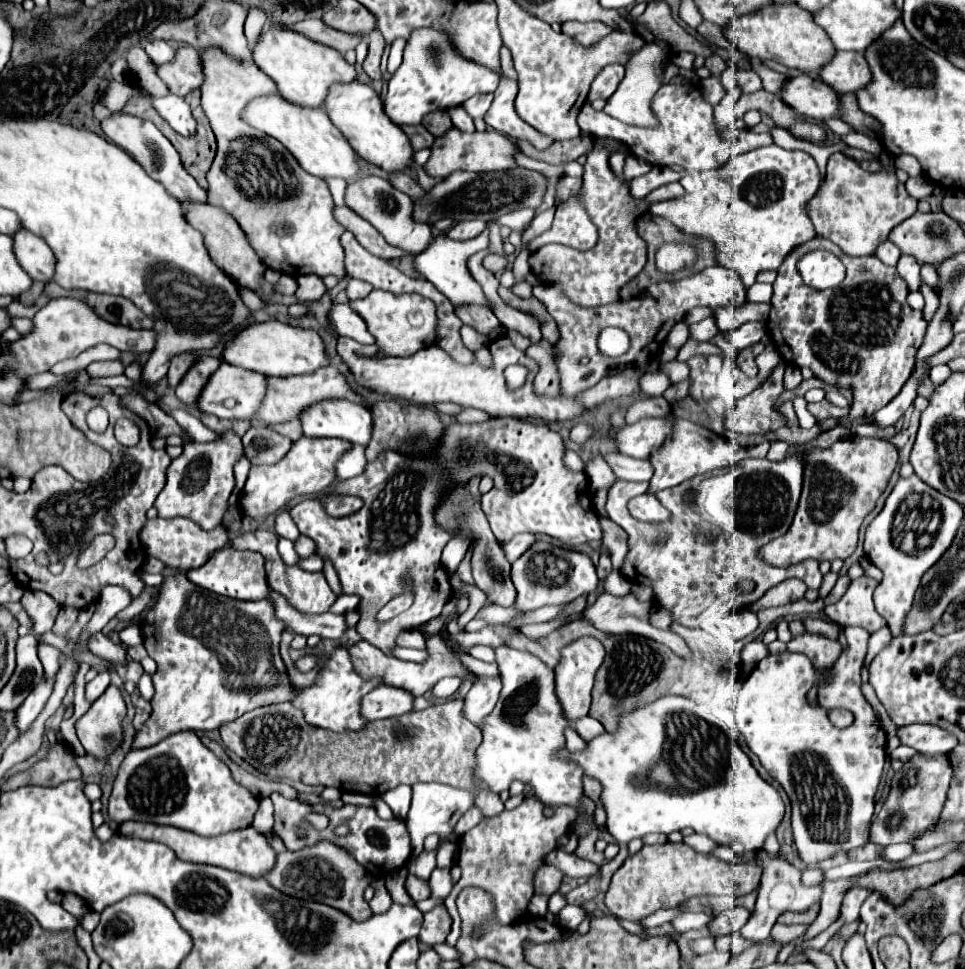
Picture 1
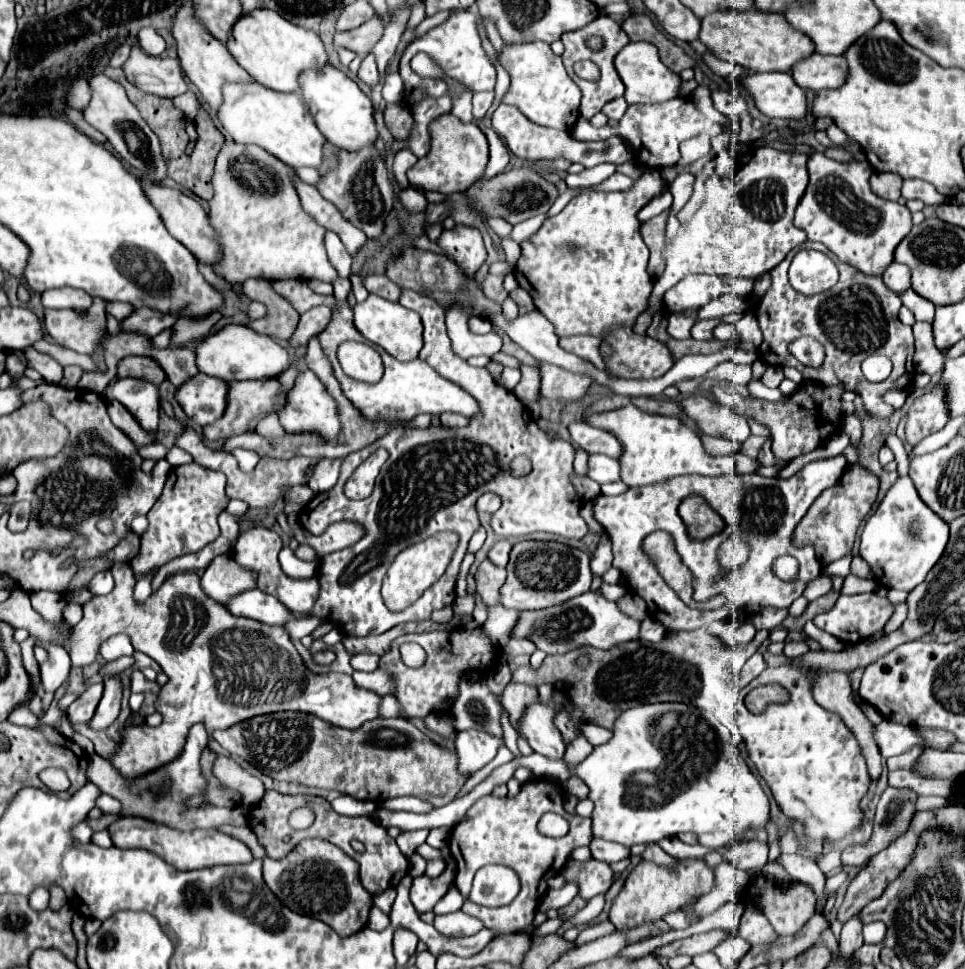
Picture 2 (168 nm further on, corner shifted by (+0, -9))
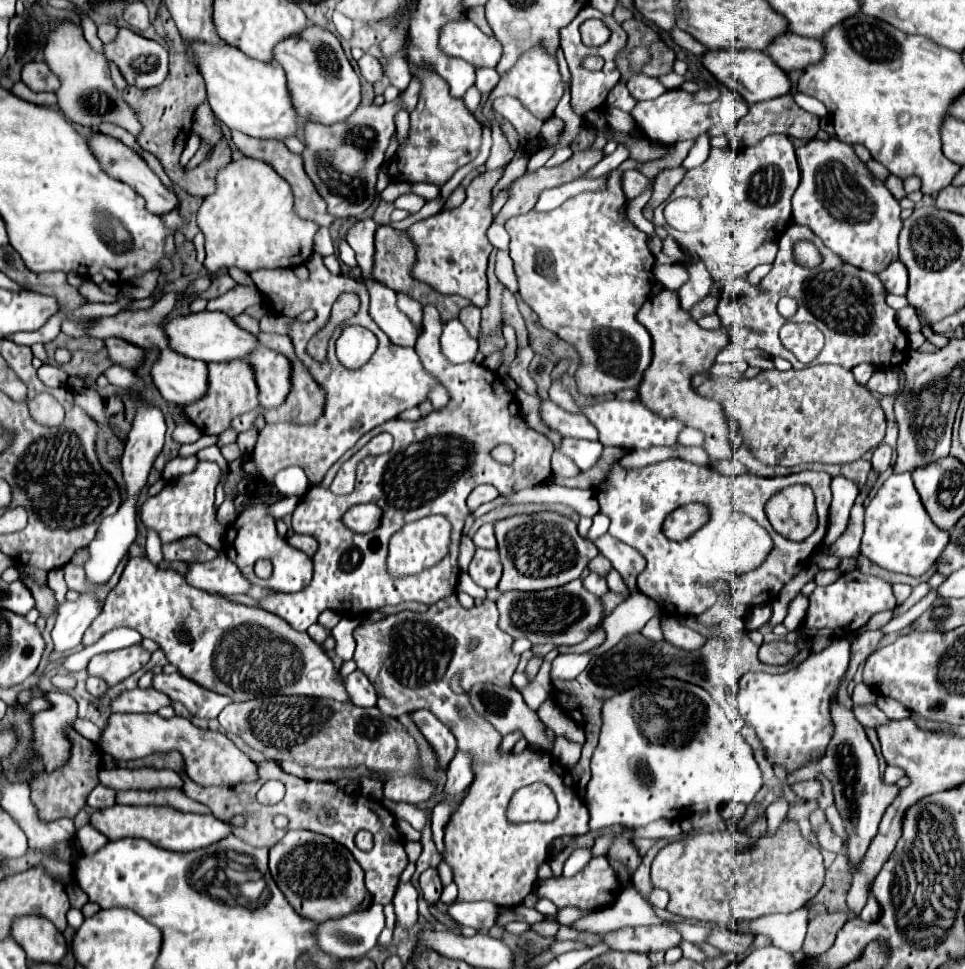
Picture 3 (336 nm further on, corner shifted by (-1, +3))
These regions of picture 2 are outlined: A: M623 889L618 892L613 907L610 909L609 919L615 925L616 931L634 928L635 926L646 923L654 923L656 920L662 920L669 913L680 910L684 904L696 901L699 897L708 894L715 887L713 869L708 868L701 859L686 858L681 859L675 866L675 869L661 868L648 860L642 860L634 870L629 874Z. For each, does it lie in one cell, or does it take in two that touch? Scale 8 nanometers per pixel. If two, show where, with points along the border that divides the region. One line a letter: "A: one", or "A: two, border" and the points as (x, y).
A: one

